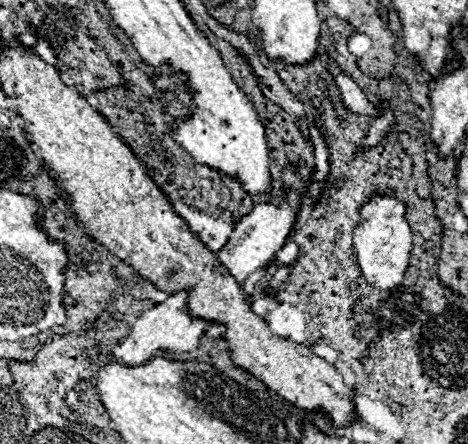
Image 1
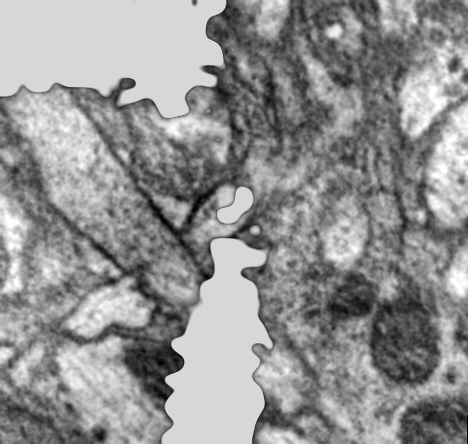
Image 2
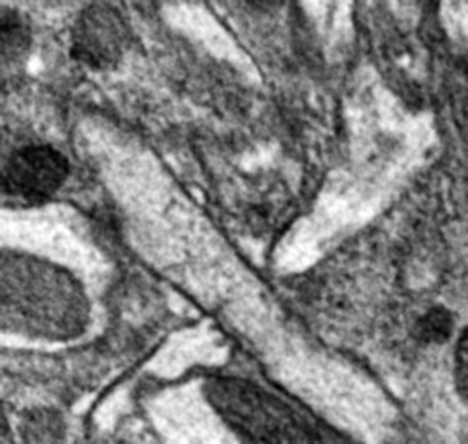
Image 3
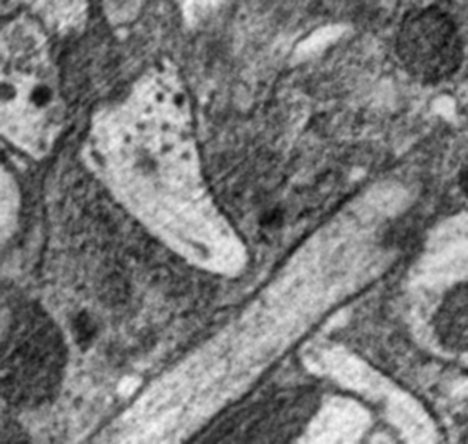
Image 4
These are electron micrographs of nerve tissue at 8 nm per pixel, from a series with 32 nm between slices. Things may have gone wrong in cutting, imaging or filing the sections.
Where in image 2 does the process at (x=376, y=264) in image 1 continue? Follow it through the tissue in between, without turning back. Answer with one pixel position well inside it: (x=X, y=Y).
(x=345, y=233)

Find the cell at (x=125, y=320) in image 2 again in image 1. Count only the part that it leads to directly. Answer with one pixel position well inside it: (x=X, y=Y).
(x=170, y=326)

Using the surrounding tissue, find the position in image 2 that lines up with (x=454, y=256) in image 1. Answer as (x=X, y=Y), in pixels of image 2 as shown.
(x=413, y=249)

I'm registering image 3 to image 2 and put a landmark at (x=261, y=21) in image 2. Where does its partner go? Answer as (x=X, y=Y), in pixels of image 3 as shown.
(x=329, y=55)

